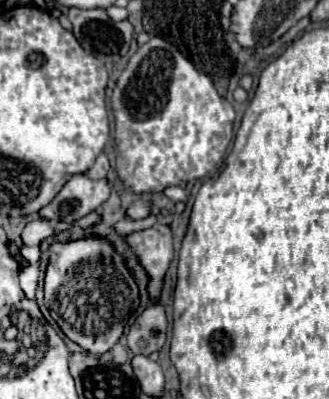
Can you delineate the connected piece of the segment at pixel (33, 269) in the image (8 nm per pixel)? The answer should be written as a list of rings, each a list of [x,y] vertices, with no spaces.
[[[39,262],[35,265],[29,264],[20,272],[20,286],[28,299],[35,299],[35,293],[39,276]]]

